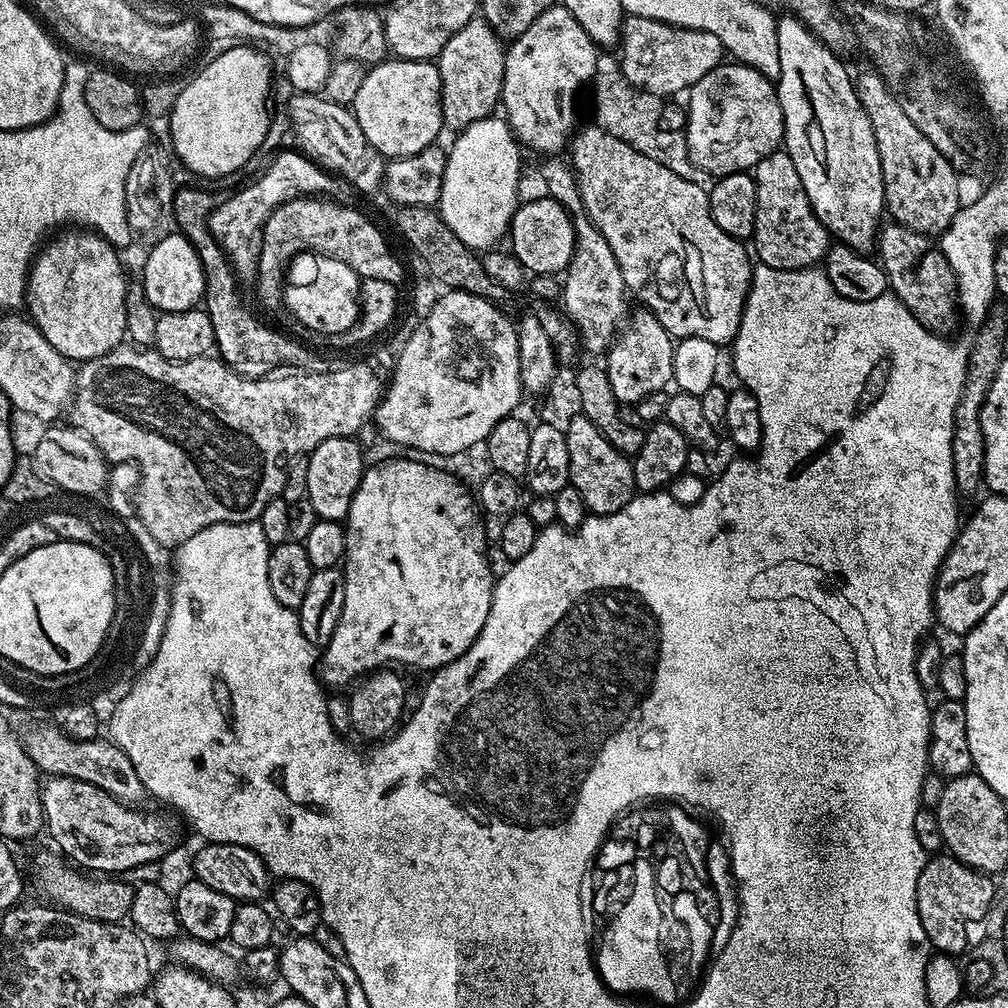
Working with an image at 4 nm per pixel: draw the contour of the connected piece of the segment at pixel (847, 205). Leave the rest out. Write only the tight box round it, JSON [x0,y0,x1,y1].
[775,18,886,253]

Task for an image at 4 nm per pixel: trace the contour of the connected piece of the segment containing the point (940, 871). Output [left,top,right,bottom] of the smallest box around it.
[916,854,998,954]

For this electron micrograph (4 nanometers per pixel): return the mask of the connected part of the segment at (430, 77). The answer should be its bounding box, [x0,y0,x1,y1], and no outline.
[350,58,444,158]

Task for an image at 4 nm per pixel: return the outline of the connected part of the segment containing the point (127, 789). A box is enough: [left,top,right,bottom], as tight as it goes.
[26,726,149,806]

